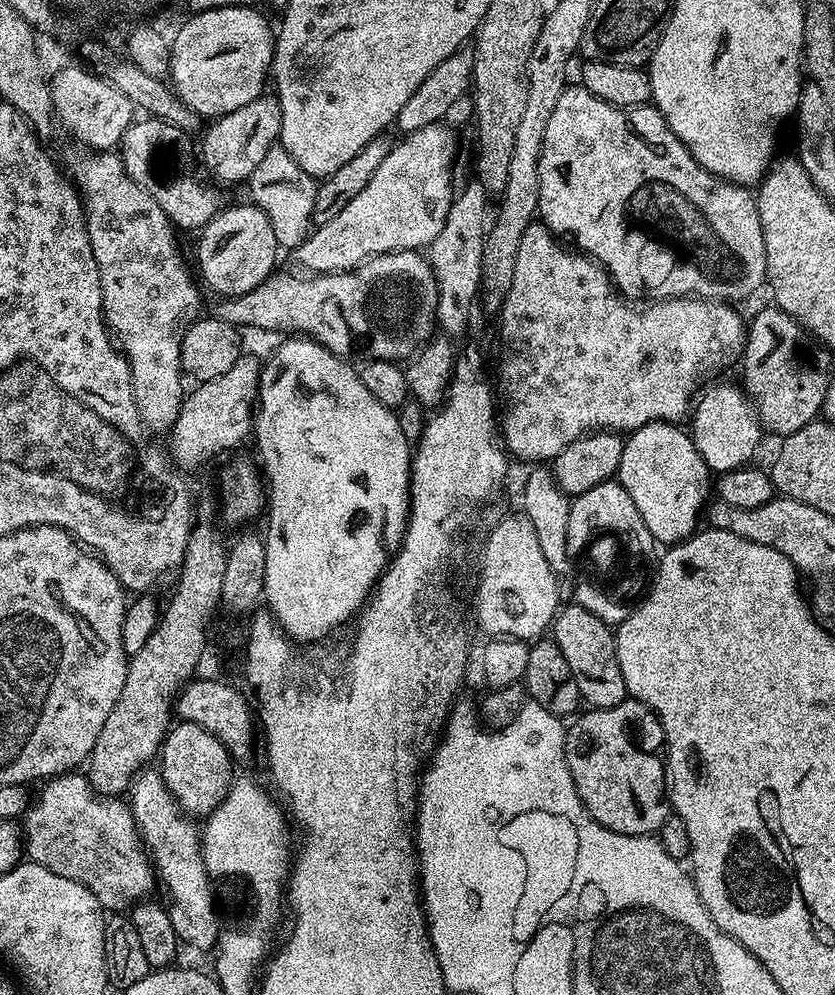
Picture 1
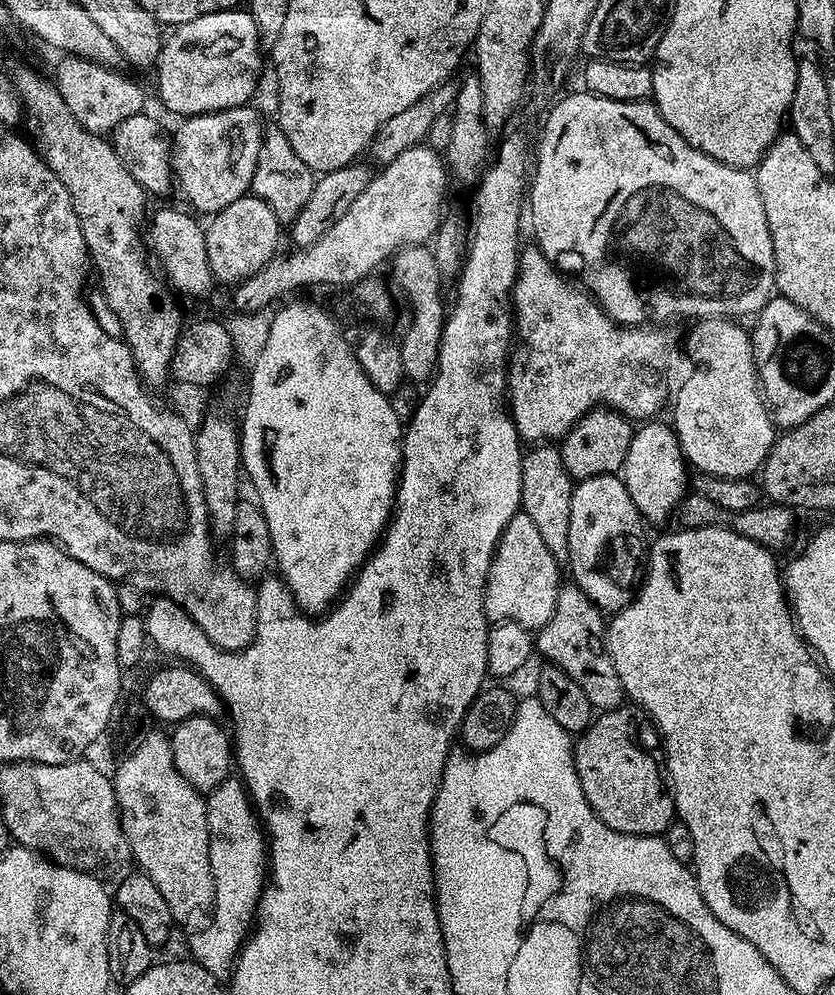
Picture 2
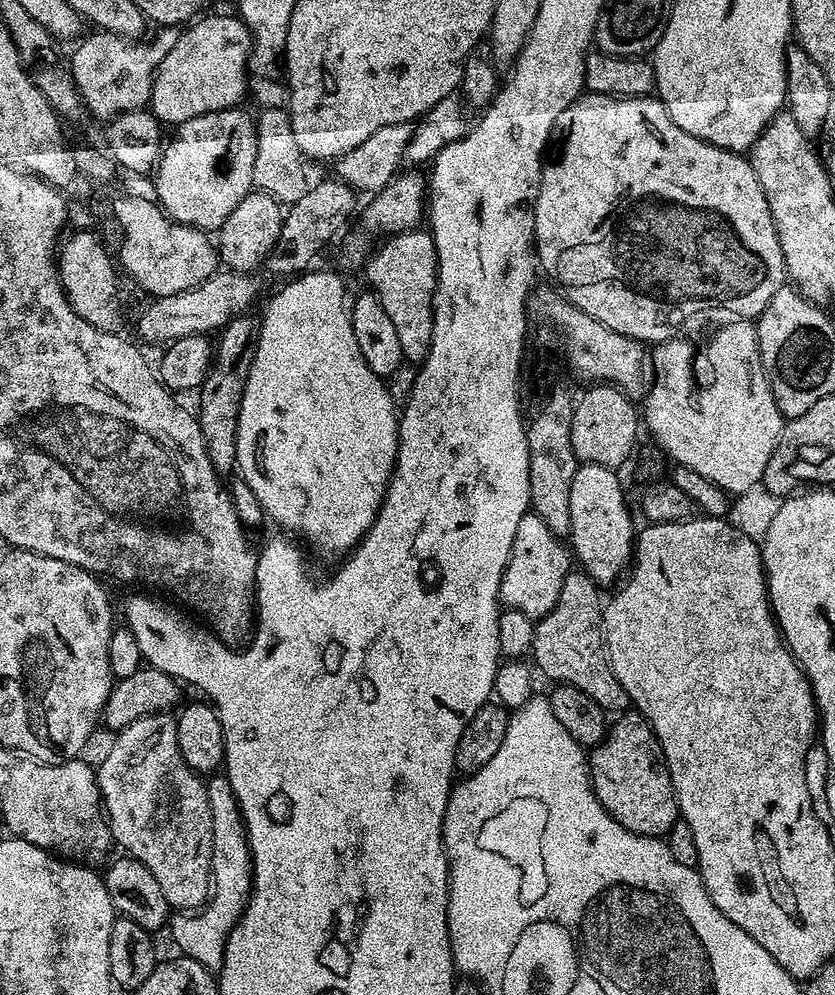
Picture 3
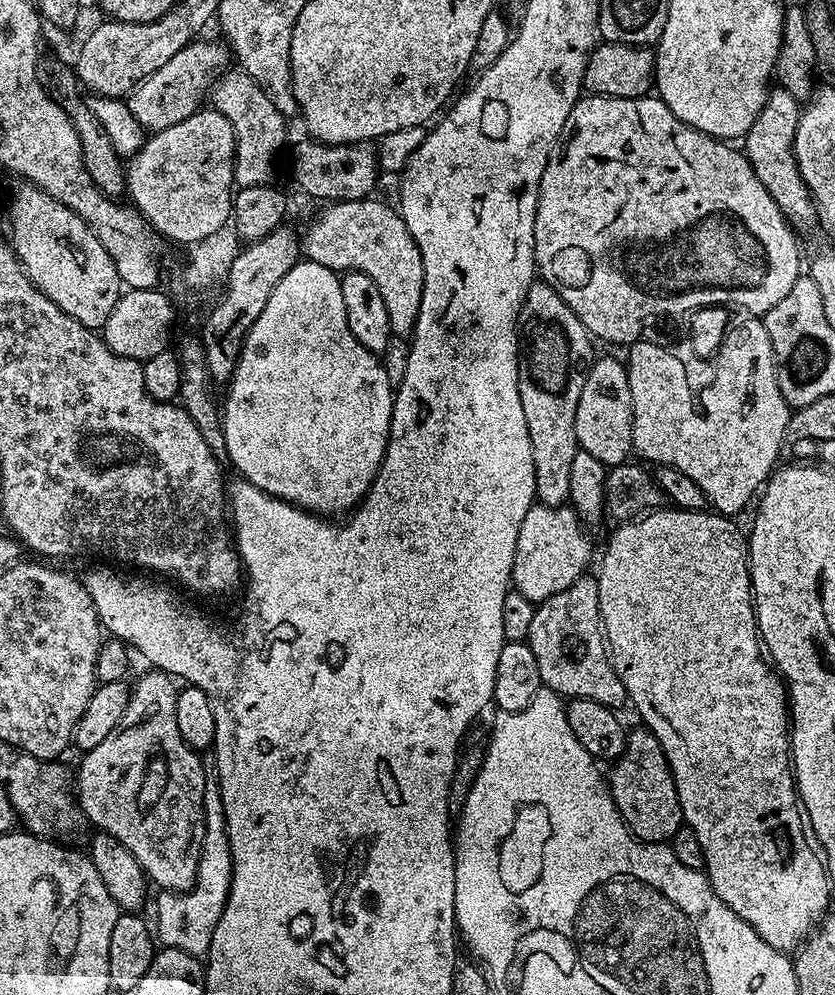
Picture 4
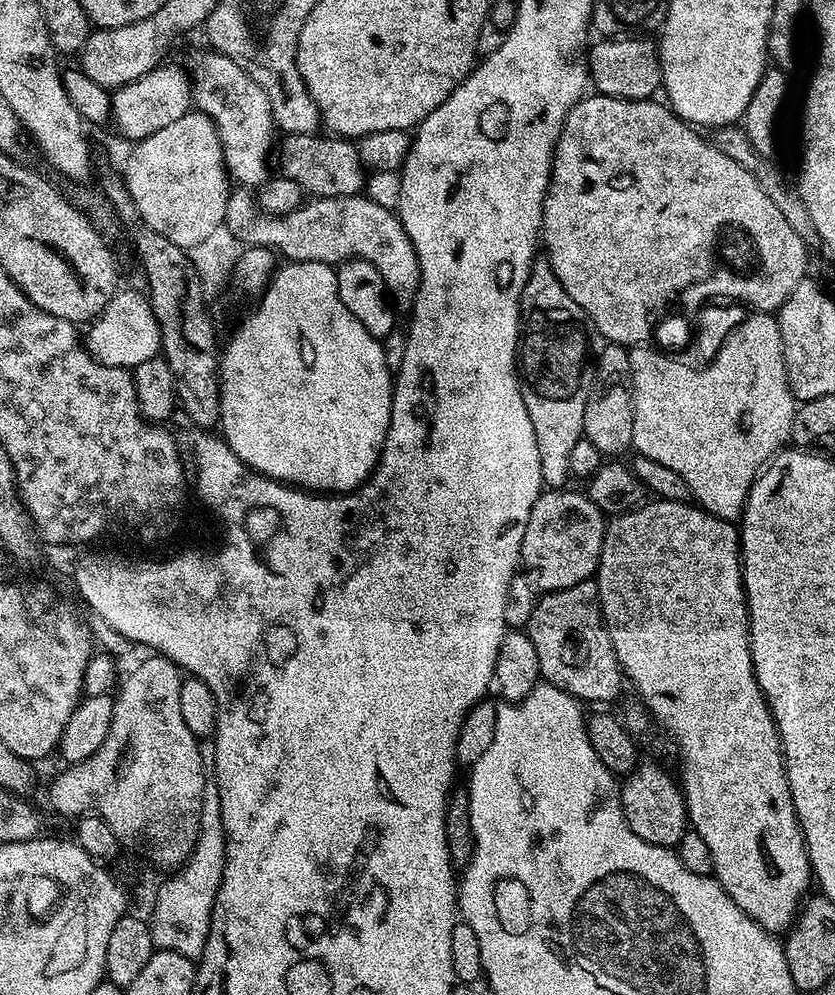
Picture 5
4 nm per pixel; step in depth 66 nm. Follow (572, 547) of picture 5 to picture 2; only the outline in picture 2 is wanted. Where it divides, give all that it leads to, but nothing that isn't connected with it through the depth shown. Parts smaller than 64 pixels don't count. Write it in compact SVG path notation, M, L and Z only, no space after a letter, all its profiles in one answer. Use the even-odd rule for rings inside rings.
M522 510L514 513L508 525L504 527L504 533L500 535L500 541L496 544L496 552L492 555L492 565L488 571L488 585L484 588L484 612L489 621L518 622L529 630L538 630L546 622L550 622L562 587L560 568L561 565L554 558L554 554L546 550L546 542L542 542L534 522L530 522L530 518Z

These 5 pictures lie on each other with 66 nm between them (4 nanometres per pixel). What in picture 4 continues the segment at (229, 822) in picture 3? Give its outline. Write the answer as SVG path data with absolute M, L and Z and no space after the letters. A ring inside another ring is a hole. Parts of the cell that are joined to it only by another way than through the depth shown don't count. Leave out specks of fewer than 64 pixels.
M205 771L204 777L204 841L196 882L183 894L170 891L160 894L156 900L156 924L154 920L154 932L163 947L177 948L197 958L207 957L212 931L218 918L222 918L232 881L232 855L228 849L228 826L224 821L220 783L216 781L215 771Z

